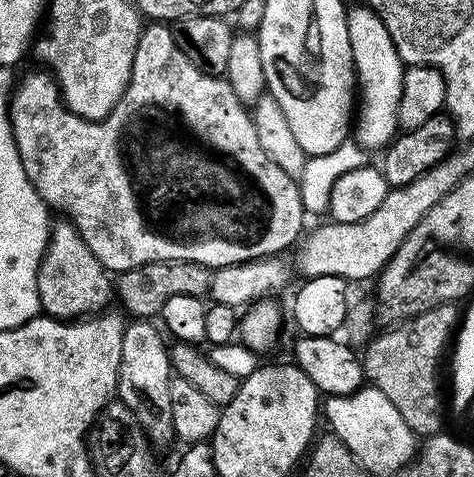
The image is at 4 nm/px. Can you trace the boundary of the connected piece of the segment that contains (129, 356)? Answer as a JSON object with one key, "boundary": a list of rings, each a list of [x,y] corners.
{"boundary":[[[136,319],[124,326],[116,397],[138,419],[149,441],[160,446],[168,440],[171,442],[174,437],[170,419],[170,383],[174,374],[169,346],[164,346],[165,334],[152,324],[148,319]]]}

